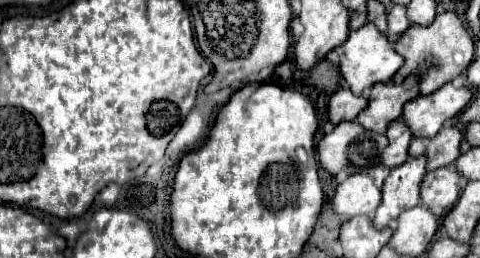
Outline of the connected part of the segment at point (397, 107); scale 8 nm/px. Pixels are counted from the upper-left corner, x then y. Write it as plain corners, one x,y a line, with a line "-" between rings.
408,76
402,84
386,82
386,84
374,84
368,108
358,114
358,122
378,134
386,134
386,128
390,122
398,120
402,116
404,104
416,96
420,86
420,76

